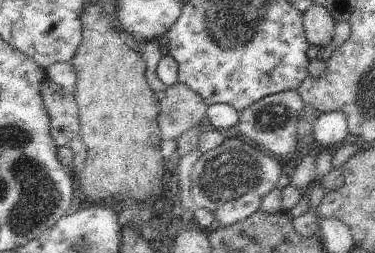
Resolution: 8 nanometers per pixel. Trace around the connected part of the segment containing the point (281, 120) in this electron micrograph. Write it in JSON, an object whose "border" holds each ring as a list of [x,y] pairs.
{"border":[[[286,90],[266,96],[239,112],[238,131],[242,139],[257,145],[274,157],[288,155],[295,150],[298,142],[297,125],[304,106],[298,90]]]}

